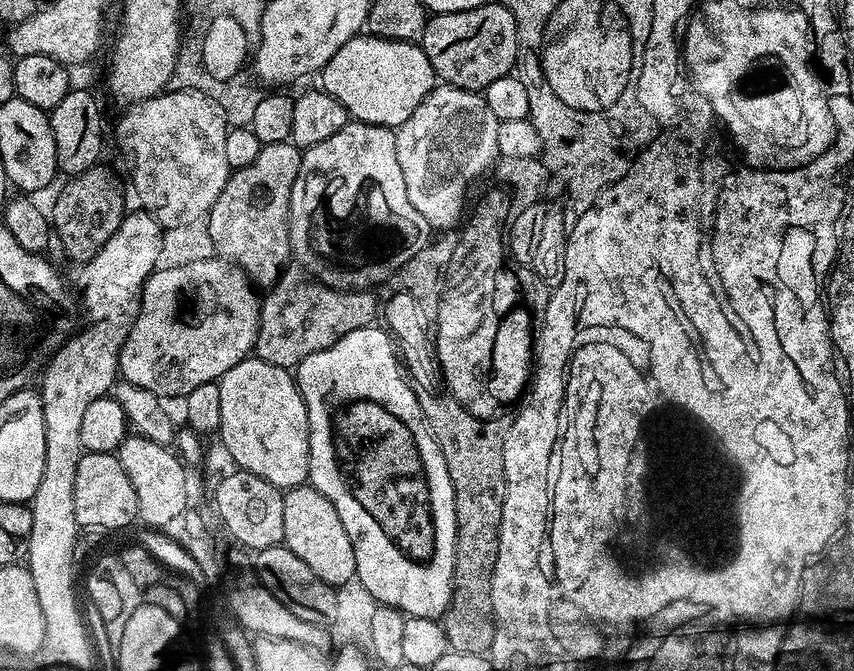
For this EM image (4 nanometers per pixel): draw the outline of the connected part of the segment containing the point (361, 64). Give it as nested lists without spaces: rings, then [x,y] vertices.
[[[357,34],[346,41],[338,54],[326,62],[318,79],[323,91],[338,98],[353,121],[380,124],[393,130],[414,114],[418,102],[422,102],[422,98],[426,98],[438,83],[430,58],[426,58],[419,43],[383,40],[367,34]]]

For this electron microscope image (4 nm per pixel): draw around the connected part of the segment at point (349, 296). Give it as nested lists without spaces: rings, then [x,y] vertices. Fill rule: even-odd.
[[[289,266],[263,293],[260,300],[260,325],[256,335],[255,355],[279,368],[295,369],[302,358],[326,350],[350,330],[367,328],[378,316],[378,300],[368,290],[331,288],[308,275],[300,266]]]

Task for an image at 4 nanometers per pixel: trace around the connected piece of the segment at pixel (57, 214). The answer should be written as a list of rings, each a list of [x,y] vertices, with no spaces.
[[[103,166],[86,170],[82,174],[71,177],[68,185],[56,196],[56,201],[50,208],[50,223],[54,229],[55,239],[64,247],[63,255],[76,260],[77,265],[85,264],[106,242],[110,242],[110,234],[118,230],[124,220],[124,192],[118,181],[112,177],[112,172]]]

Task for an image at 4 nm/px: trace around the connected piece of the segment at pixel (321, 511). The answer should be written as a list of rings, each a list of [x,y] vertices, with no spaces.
[[[305,482],[297,488],[289,488],[284,492],[282,502],[282,534],[283,545],[290,549],[322,582],[339,589],[340,584],[353,583],[356,580],[356,563],[354,562],[354,546],[350,542],[350,534],[346,534],[346,526],[342,526],[342,518],[338,518],[338,510],[334,510],[334,502],[326,498],[311,484]]]

